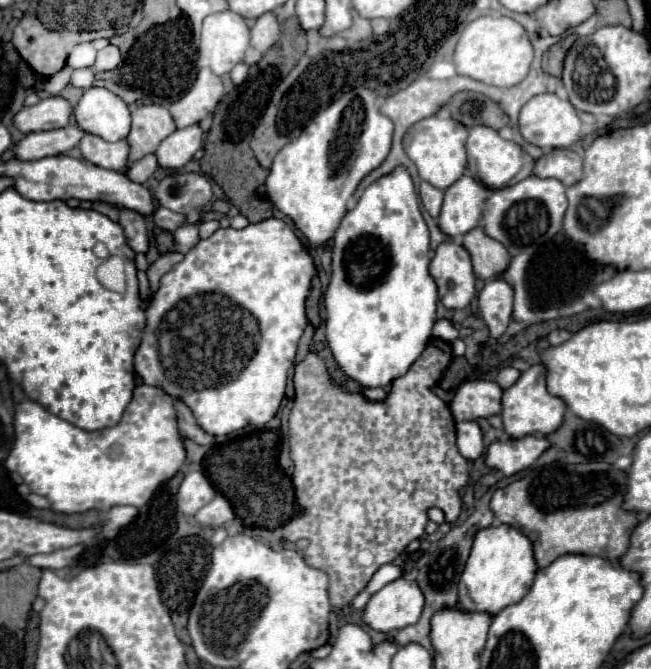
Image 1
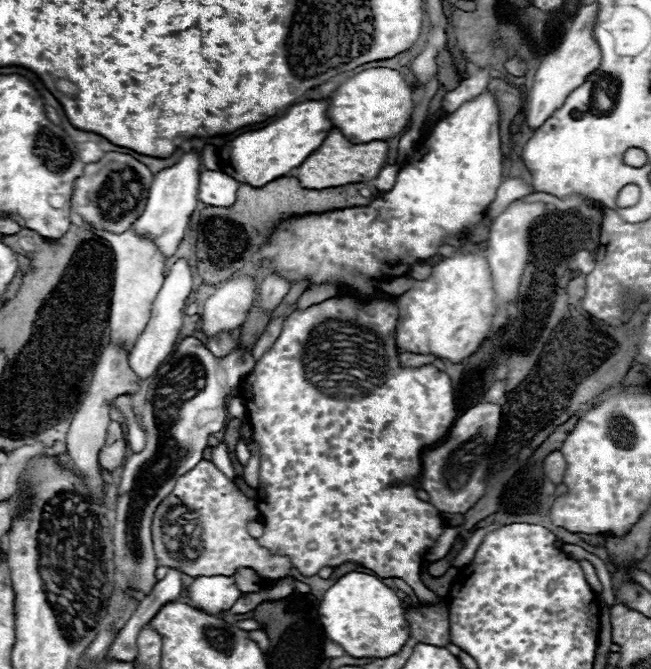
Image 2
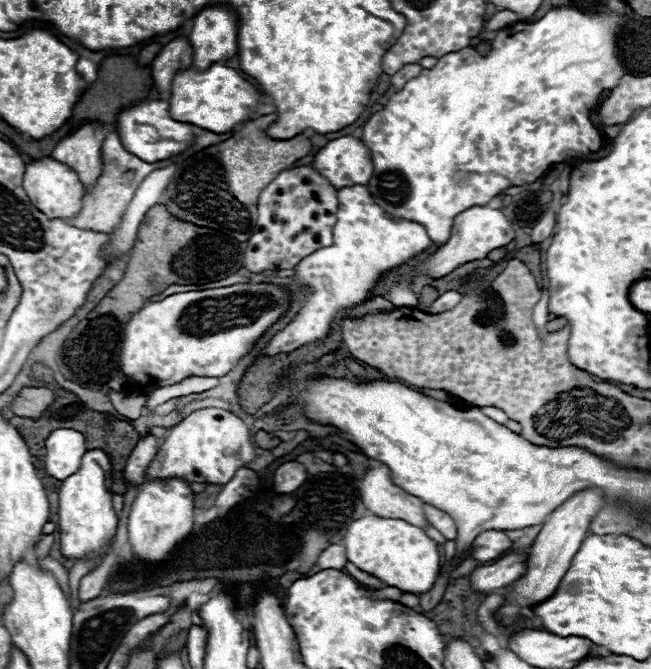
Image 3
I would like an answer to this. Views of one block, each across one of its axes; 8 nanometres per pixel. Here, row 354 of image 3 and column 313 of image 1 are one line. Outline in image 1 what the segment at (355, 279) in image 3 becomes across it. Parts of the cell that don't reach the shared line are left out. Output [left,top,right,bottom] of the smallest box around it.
[134,218,314,436]

